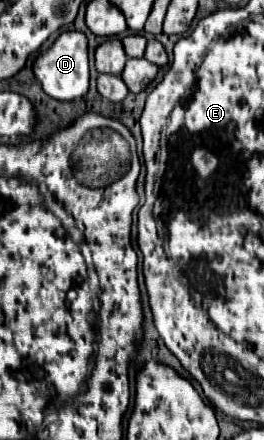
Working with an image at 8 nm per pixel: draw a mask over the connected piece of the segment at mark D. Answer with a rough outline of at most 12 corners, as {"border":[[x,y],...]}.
{"border":[[63,31],[33,73],[57,101],[89,89],[87,37]]}

